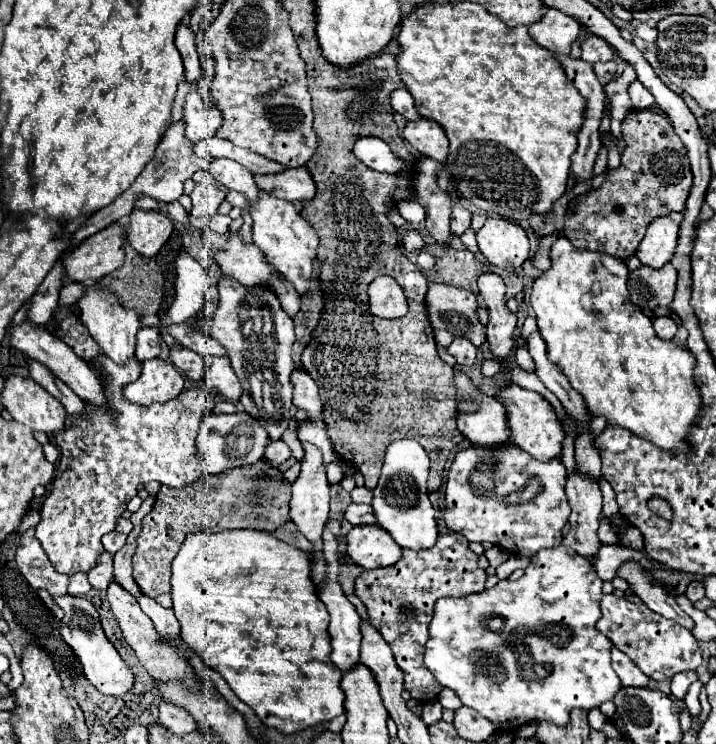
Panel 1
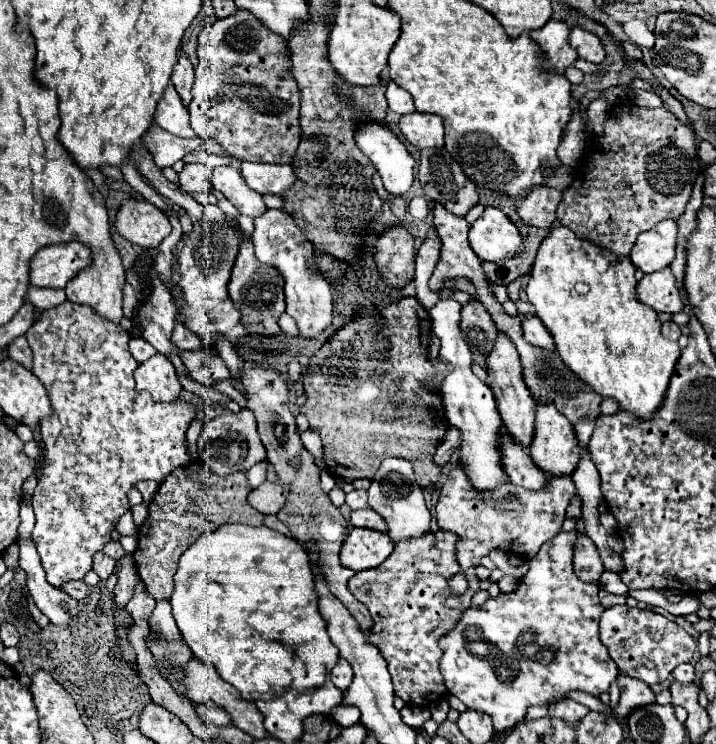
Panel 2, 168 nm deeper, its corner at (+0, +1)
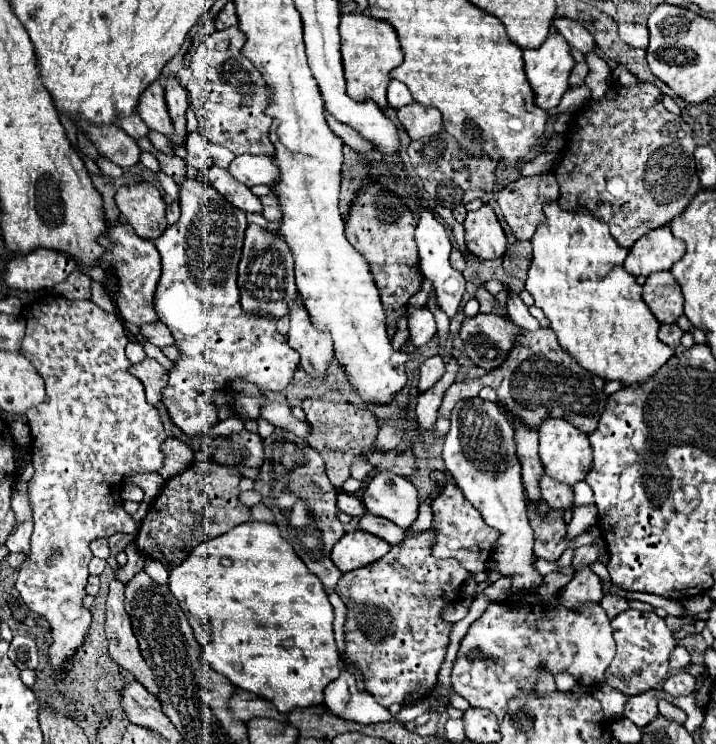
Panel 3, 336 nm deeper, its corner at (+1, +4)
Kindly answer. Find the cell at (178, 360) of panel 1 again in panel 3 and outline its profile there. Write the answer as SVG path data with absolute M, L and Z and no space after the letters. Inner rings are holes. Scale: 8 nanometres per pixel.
M117 224L111 226L103 238L99 238L101 246L105 248L107 254L103 254L103 258L99 260L99 266L103 270L113 268L117 270L117 278L119 278L119 292L117 292L117 310L121 314L121 318L129 324L135 324L137 328L145 326L145 324L153 324L159 322L157 312L155 312L155 290L161 278L161 258L159 252L155 248L155 244L151 240L143 240L139 238L131 226L127 224Z

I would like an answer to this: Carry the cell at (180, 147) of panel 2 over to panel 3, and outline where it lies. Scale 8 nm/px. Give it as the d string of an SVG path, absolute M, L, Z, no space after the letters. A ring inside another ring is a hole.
M131 114L131 116L127 116L127 118L119 118L119 122L117 122L131 138L135 138L135 140L139 140L139 138L147 138L149 136L149 126L137 116L137 114Z

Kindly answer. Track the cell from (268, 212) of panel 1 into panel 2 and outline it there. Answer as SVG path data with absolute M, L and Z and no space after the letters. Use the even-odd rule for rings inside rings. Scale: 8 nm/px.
M268 209L262 217L254 219L254 225L256 229L252 233L252 243L256 247L256 257L268 265L274 265L286 281L286 313L296 321L302 337L320 337L332 321L334 303L328 283L324 281L324 277L320 277L316 269L310 267L310 261L314 261L314 245L296 227L294 219L280 209Z

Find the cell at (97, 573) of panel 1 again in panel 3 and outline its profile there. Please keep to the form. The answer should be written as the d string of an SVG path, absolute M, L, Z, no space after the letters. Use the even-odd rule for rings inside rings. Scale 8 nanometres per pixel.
M99 538L99 540L91 542L91 552L93 552L93 556L97 556L101 560L107 560L111 556L111 550L109 550L109 544L107 544L105 538Z

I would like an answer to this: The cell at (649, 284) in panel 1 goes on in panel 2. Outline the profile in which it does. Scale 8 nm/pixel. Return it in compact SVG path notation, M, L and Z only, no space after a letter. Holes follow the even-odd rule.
M670 267L644 275L644 279L636 285L636 291L638 299L658 313L680 313L680 309L684 309L684 301Z

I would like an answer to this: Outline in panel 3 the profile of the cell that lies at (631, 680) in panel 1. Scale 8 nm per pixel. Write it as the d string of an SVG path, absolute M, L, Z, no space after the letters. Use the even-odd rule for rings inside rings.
M645 690L641 694L627 696L623 716L629 718L631 722L635 722L639 728L645 726L645 722L655 718L655 714L659 712L657 710L657 700L663 698L661 694L663 694L663 690Z

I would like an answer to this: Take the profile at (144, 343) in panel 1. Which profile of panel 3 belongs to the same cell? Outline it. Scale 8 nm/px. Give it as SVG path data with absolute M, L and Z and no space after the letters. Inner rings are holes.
M129 342L127 348L125 348L125 352L127 352L127 358L129 358L133 364L145 360L145 350L143 350L143 346L141 346L139 342Z

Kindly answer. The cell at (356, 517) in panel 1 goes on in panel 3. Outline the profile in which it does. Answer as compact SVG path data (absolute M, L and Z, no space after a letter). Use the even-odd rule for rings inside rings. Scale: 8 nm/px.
M367 512L359 518L359 528L365 530L365 532L375 534L379 538L383 538L391 546L395 542L401 542L403 540L403 534L405 534L405 530L399 530L399 526L395 526L393 522L387 522L387 518L379 518L379 516L367 514Z

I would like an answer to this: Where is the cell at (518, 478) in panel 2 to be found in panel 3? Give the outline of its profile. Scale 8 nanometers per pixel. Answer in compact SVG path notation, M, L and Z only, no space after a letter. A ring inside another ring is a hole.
M545 476L539 480L539 488L541 488L541 498L549 506L559 506L561 510L571 508L571 486L555 482L551 476Z

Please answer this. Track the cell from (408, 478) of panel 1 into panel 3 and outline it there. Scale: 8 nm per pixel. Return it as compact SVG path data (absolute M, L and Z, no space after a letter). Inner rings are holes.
M379 472L369 480L363 492L363 504L367 512L383 516L403 530L409 530L419 514L417 488L393 472Z

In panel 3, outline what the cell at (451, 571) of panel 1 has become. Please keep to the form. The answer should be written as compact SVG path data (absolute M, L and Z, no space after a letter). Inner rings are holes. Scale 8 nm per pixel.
M435 530L405 534L403 542L391 546L391 550L379 558L379 562L373 562L363 570L351 570L343 574L337 584L337 594L347 606L345 660L353 662L363 672L367 692L385 708L391 704L407 704L427 698L435 690L437 672L441 668L453 628L453 624L443 620L441 610L453 602L453 598L449 598L449 592L459 592L465 578L471 576L455 558L435 558L431 554L433 540Z

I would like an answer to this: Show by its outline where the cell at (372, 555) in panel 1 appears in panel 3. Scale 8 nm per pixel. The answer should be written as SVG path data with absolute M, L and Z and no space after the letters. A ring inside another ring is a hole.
M353 530L353 532L347 532L333 546L331 560L341 572L351 572L379 560L381 556L387 554L389 548L391 546L383 542L379 536L373 536L363 530Z

